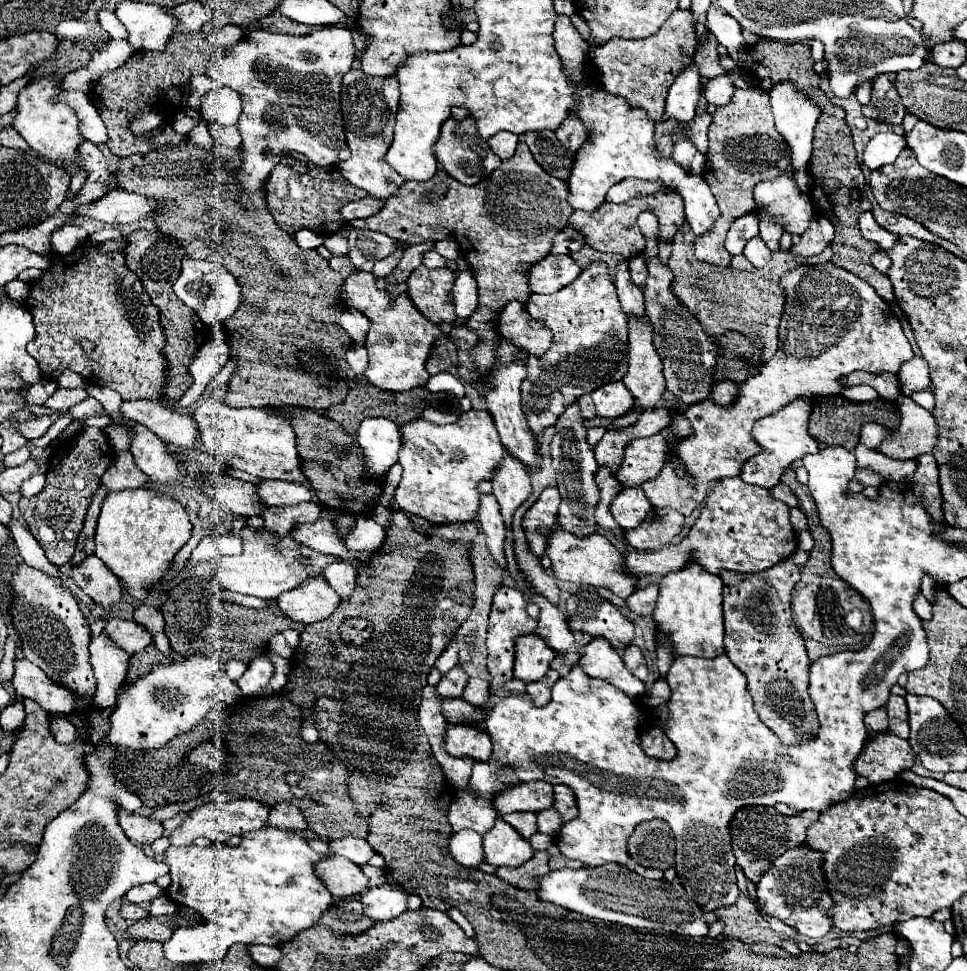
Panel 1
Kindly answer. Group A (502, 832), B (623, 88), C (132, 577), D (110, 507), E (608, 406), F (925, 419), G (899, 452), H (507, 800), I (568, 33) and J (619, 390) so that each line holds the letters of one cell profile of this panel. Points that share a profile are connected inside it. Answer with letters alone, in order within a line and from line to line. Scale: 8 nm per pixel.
A
B
C D
E J
F G
H
I

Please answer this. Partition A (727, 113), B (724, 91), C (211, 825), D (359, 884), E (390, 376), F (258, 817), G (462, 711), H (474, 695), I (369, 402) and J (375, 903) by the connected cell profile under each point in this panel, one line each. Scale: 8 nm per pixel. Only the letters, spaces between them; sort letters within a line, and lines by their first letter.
A
B
C F
D
E
G
H
I
J

